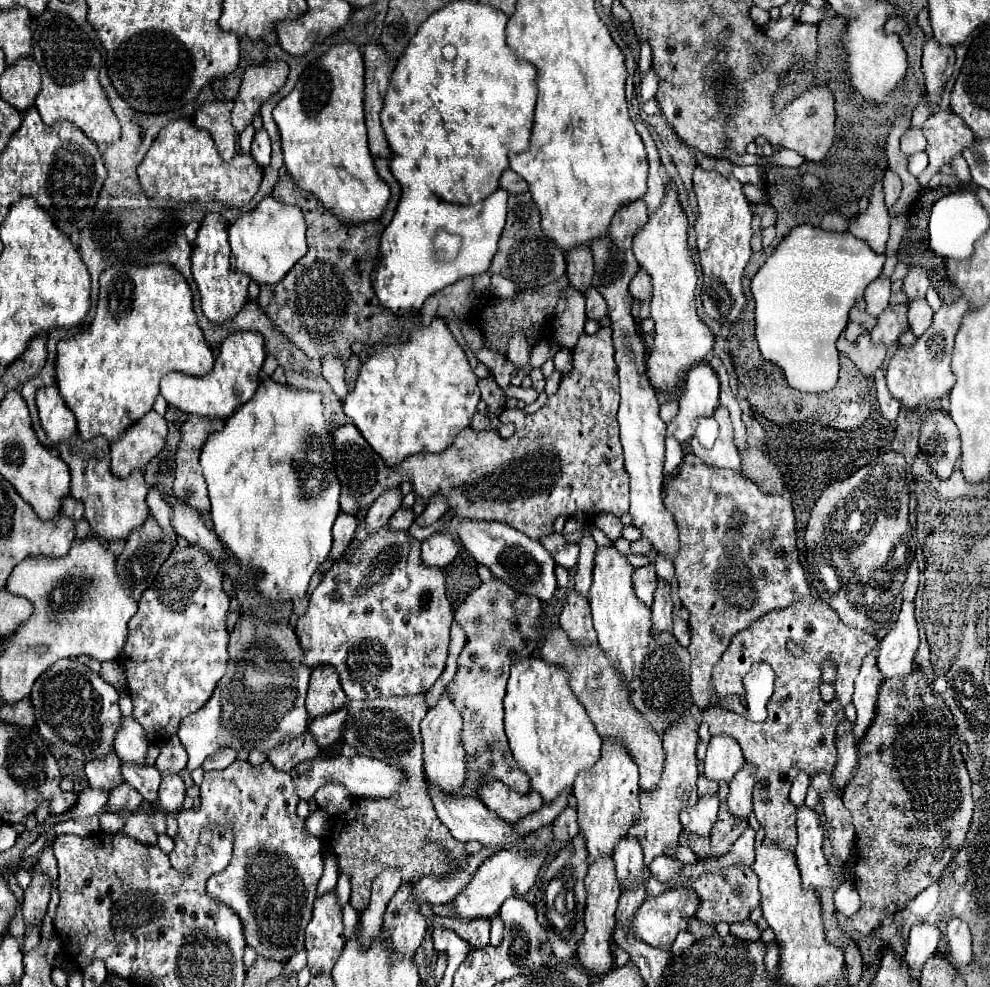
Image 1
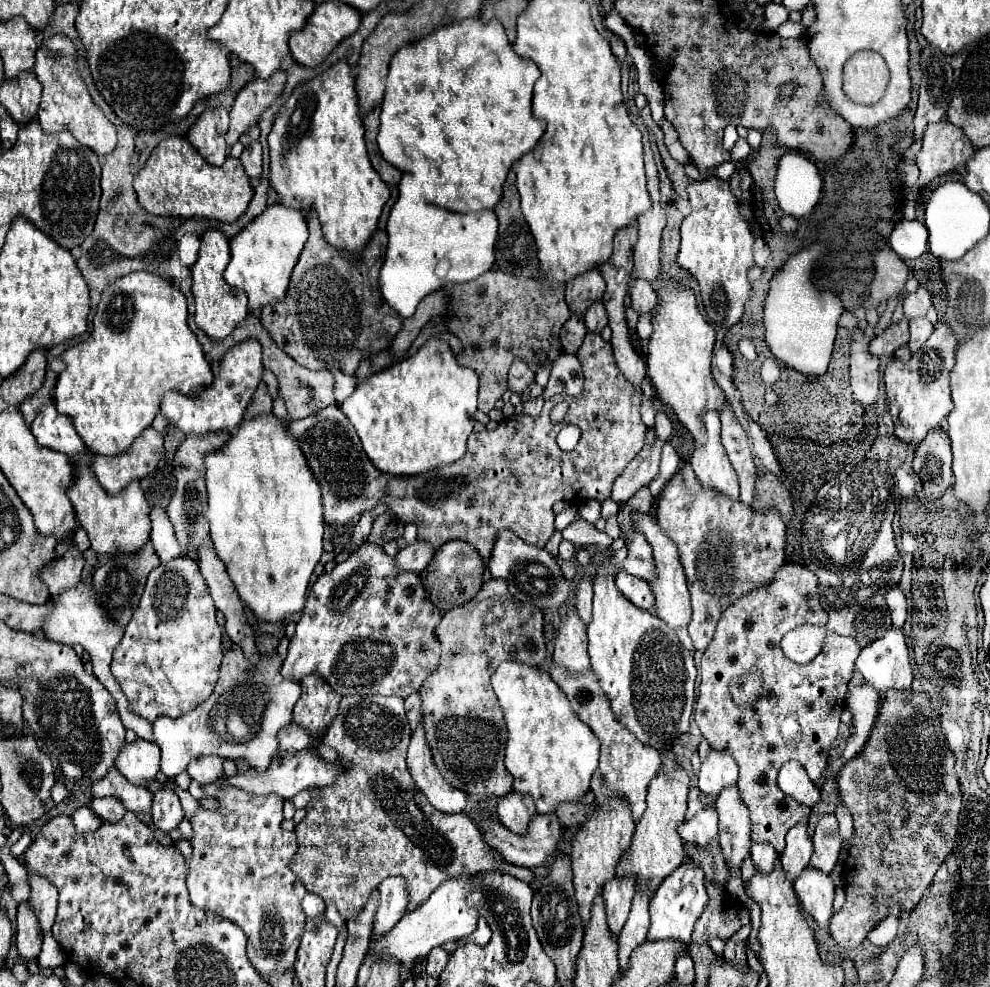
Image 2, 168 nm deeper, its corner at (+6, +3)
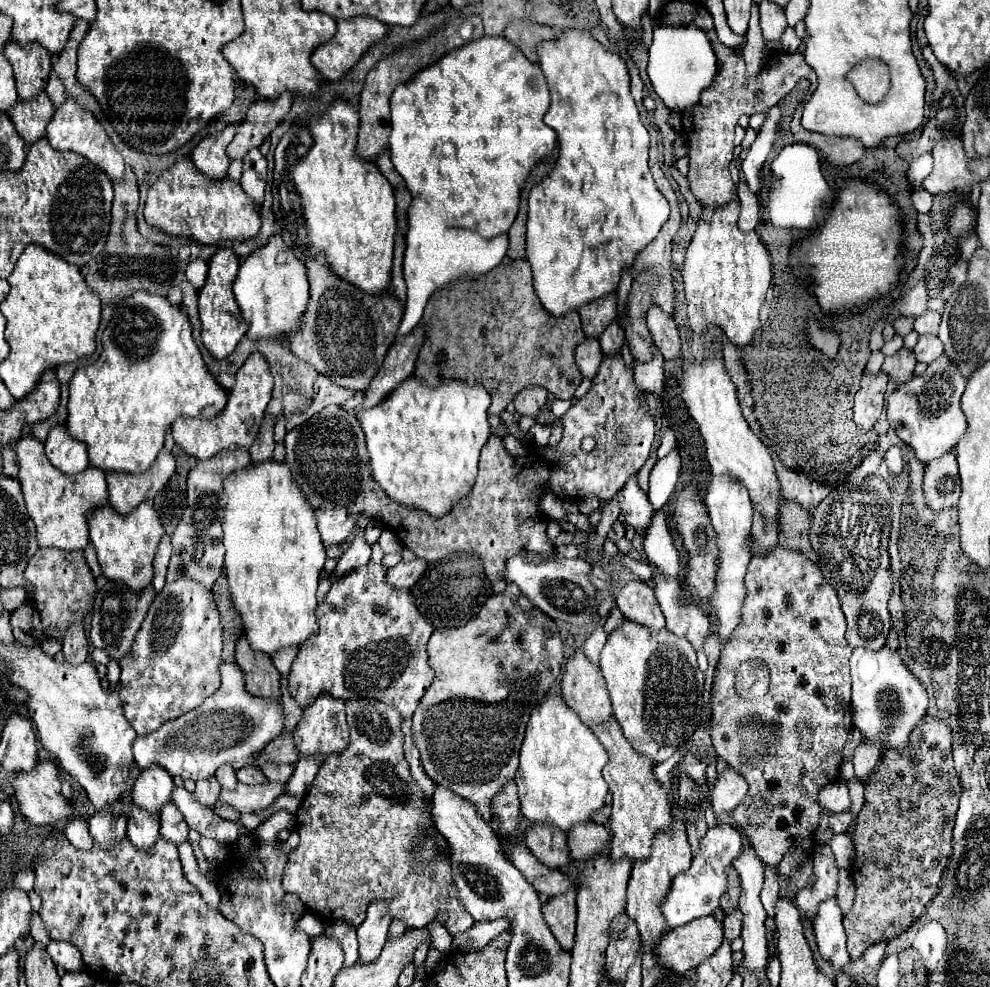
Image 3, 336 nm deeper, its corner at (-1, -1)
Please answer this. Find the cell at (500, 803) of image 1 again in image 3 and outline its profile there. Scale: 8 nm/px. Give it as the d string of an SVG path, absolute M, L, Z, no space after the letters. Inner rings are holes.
M530 825L526 829L524 843L548 869L566 867L570 861L566 833L552 825Z

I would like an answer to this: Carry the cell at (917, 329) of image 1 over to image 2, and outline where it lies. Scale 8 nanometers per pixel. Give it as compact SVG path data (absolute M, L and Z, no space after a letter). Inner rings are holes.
M915 317L915 319L909 321L909 329L911 329L909 349L911 351L917 351L929 339L929 333L933 331L933 325L929 323L927 317Z

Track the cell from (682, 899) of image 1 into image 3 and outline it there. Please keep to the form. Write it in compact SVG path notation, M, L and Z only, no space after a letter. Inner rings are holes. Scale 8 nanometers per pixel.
M716 825L706 831L700 841L700 853L692 859L692 867L674 877L674 883L662 901L662 913L666 917L668 929L686 925L698 917L712 915L718 909L718 901L726 891L726 869L742 851L742 835L732 825Z

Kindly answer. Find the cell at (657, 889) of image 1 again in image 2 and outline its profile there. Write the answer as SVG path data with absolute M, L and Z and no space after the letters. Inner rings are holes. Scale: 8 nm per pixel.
M637 885L635 897L633 897L633 905L631 905L631 913L629 919L623 927L623 931L619 933L619 965L621 969L627 967L629 963L629 955L631 951L641 945L647 937L647 929L649 929L649 899L651 899L651 891L645 889L643 885Z

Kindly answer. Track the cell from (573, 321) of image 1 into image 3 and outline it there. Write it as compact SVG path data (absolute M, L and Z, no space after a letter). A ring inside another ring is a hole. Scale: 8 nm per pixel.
M584 339L576 349L576 365L586 379L594 379L598 375L604 353L596 339Z

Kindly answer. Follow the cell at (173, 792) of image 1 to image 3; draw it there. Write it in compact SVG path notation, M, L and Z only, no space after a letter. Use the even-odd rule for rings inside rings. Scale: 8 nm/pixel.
M174 803L164 805L160 811L160 835L176 845L188 839L188 825L184 825L184 817L180 817L180 811Z

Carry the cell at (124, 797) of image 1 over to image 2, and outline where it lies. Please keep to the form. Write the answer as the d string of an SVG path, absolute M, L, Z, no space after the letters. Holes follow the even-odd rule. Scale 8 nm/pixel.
M93 797L91 809L97 817L101 817L105 823L115 823L125 815L125 805L117 801L117 797Z

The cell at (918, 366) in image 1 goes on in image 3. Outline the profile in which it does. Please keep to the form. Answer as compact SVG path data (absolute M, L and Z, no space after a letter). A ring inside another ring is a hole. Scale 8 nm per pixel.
M942 355L928 365L924 375L912 377L888 397L888 423L896 429L896 435L914 449L916 459L924 465L954 449L968 429L966 417L960 409L964 383L966 381L960 377L960 371L948 361L948 357Z

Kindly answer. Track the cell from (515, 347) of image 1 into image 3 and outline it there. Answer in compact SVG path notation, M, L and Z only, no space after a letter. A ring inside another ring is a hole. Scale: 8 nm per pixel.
M532 387L514 397L514 407L516 407L516 413L520 415L536 417L546 405L546 401L548 401L548 391L542 387Z

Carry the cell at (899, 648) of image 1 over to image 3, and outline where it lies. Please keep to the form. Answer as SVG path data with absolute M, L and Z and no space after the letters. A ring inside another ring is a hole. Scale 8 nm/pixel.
M864 647L854 649L852 659L852 721L854 727L858 727L868 743L878 743L880 753L892 749L892 751L904 751L908 747L908 737L916 725L922 723L926 709L928 709L928 695L924 685L910 673L910 669L902 663L898 651L892 651L888 647L882 647L880 651L868 651Z

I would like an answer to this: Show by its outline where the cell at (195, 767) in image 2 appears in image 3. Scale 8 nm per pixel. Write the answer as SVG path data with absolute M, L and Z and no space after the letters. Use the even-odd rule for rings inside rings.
M210 777L208 781L196 781L196 789L192 795L200 805L214 807L218 793L220 793L220 785L216 785L216 779Z

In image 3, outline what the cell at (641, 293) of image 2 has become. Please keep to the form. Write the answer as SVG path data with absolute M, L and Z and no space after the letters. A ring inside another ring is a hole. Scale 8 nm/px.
M654 305L648 311L646 323L654 337L654 345L664 355L664 359L666 361L678 359L680 357L680 335L678 335L678 325L674 323L674 319L668 317L658 305Z

